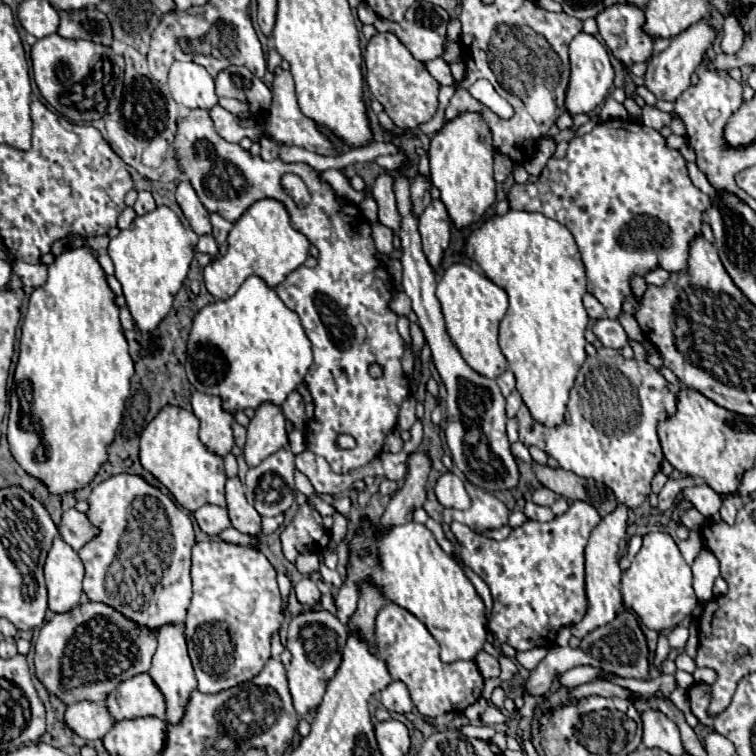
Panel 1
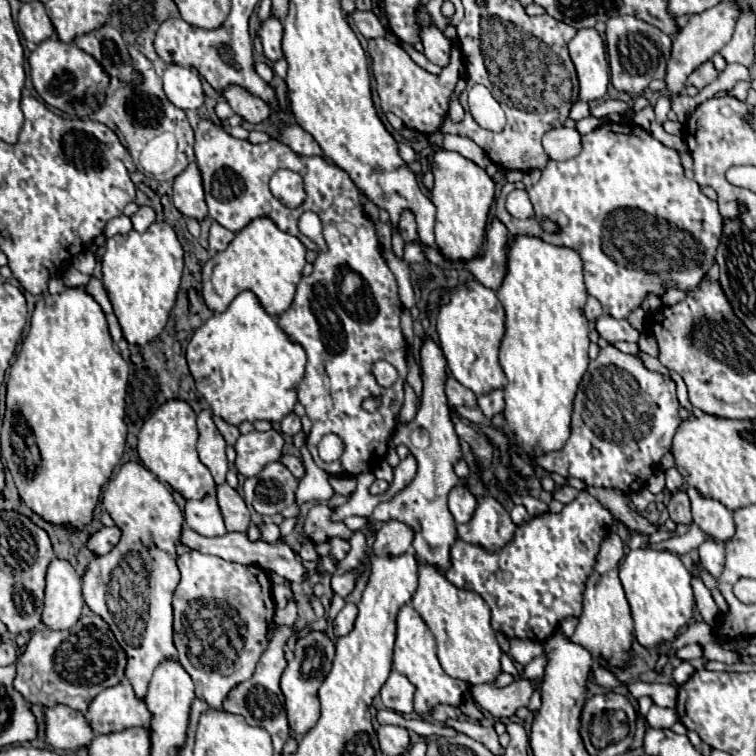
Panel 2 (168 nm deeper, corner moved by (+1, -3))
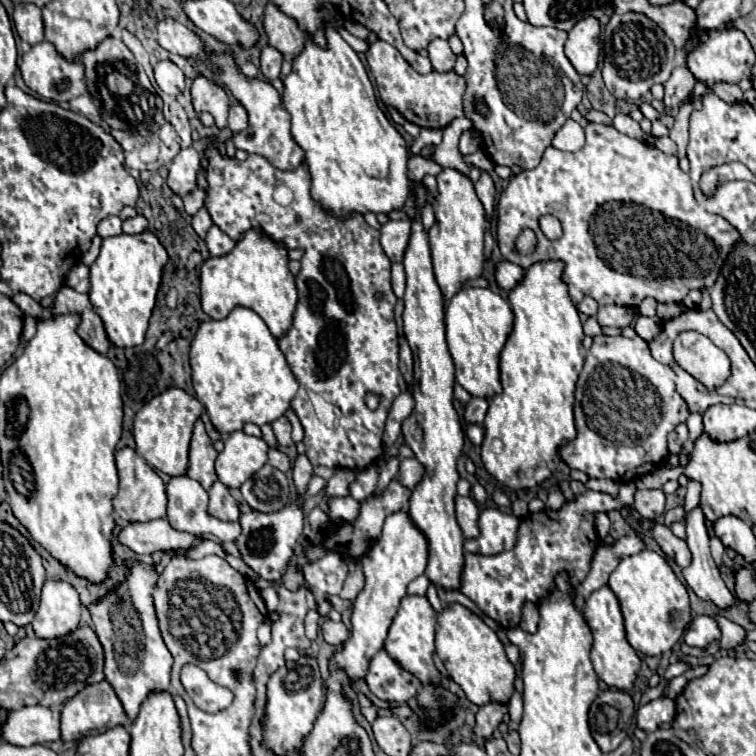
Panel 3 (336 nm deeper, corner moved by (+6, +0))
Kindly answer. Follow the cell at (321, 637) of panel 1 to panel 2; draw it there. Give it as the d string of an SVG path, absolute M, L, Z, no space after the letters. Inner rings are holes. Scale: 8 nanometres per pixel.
M310 631L306 637L300 637L296 641L296 651L294 651L294 661L288 663L288 667L282 673L280 679L280 689L284 693L284 705L286 705L286 715L288 715L288 725L294 733L304 735L314 727L320 715L320 703L318 703L318 687L326 679L332 667L334 659L334 643L330 637L322 631Z

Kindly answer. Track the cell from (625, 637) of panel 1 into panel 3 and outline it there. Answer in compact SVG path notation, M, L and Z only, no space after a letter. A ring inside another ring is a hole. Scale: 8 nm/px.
M487 702L485 706L481 706L477 712L475 734L481 738L491 738L493 730L501 724L501 718L507 714L507 710L509 706L501 702Z

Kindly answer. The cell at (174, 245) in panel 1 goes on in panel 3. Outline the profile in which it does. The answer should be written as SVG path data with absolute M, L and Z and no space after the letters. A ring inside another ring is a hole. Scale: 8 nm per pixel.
M149 230L141 234L119 234L103 240L101 254L91 264L89 298L93 300L95 312L103 318L111 344L119 348L143 344L167 262L169 254L159 238Z

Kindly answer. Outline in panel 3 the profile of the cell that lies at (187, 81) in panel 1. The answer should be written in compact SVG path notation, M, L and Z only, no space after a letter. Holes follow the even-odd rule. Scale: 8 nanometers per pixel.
M161 60L155 64L155 80L157 86L169 96L177 96L185 90L185 76L171 60Z

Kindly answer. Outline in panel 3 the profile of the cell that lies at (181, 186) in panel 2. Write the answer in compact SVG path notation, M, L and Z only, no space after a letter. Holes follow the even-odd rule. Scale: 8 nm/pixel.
M193 148L181 150L169 166L169 176L167 176L169 188L177 196L185 198L189 192L193 192L197 188L199 168L201 168L201 156Z

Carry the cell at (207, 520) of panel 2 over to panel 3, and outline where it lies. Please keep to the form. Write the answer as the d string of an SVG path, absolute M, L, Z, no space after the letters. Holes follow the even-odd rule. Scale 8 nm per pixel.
M177 476L171 478L171 482L167 484L167 520L173 524L173 528L183 530L183 532L191 532L197 536L213 536L221 542L227 540L237 540L241 536L241 524L239 522L223 522L213 518L207 512L207 502L209 502L209 494L205 488L201 488L201 484L197 484L195 480L191 480L189 476Z

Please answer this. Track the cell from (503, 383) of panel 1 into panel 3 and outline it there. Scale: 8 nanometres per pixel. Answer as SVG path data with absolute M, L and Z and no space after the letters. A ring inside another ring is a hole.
M471 398L465 408L465 422L483 422L489 402L485 398Z

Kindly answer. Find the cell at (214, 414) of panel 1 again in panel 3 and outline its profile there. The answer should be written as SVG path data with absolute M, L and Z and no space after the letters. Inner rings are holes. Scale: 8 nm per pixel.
M197 420L195 430L193 430L193 438L191 438L187 476L197 480L205 490L209 490L211 484L217 480L215 458L217 458L217 450L213 448L213 440L209 438L203 422Z

